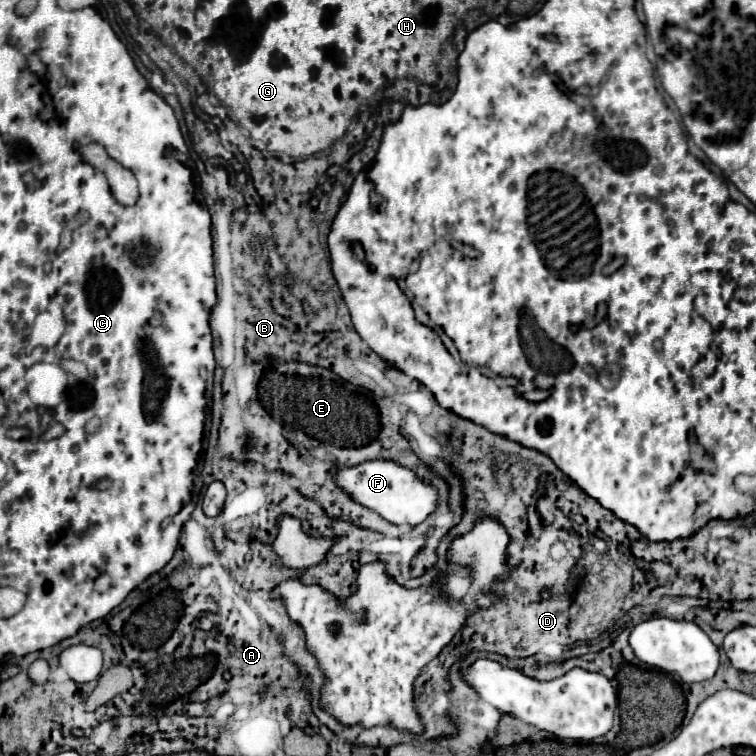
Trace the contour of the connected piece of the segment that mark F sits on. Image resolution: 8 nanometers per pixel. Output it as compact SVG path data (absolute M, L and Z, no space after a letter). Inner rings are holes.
M365 460L363 464L355 466L335 466L333 480L353 502L377 512L397 526L417 526L427 520L439 506L437 486L423 482L413 470L393 460Z

